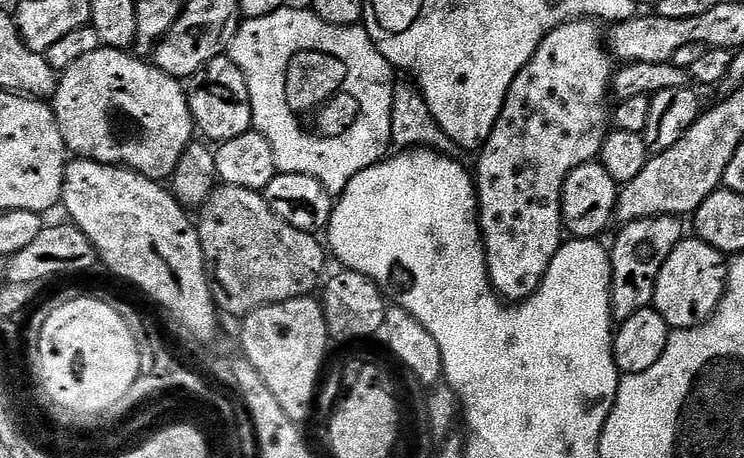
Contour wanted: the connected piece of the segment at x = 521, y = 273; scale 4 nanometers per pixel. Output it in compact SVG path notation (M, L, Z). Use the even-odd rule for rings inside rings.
M579 19L573 24L557 23L555 30L537 45L528 64L508 87L494 130L479 149L480 161L474 167L478 219L488 257L488 279L493 289L508 302L523 302L538 290L550 262L561 251L560 191L564 189L564 179L578 166L593 163L604 144L604 94L606 96L609 91L614 68L604 57L595 26L587 19Z

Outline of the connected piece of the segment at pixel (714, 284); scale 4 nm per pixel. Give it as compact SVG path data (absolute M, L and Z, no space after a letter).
M685 238L678 246L674 246L670 258L660 264L660 273L652 289L652 304L656 312L662 314L669 329L699 328L712 317L724 296L724 285L728 283L728 265L725 253L701 240Z

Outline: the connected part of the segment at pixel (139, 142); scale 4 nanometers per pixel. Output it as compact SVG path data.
M96 48L78 57L62 72L51 105L69 153L99 164L130 168L141 172L147 180L164 182L178 166L185 149L193 143L194 125L185 85L177 77L167 76L162 69L148 64L116 48Z

